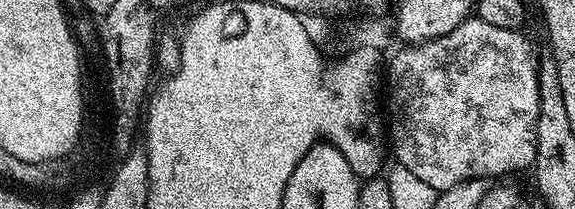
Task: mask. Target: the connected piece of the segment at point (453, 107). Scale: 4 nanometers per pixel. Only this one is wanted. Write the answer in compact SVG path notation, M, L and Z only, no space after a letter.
M472 17L457 25L453 33L431 39L428 43L412 46L407 51L399 51L391 59L391 68L387 71L387 91L391 96L387 103L391 106L389 119L389 147L395 150L398 166L417 173L425 185L433 185L436 193L448 191L453 185L464 183L467 179L486 180L487 175L507 175L510 171L523 171L535 162L537 145L535 144L535 126L539 116L539 65L540 56L535 56L535 47L519 31L510 31L507 27L498 27L495 23L486 23L483 19Z

